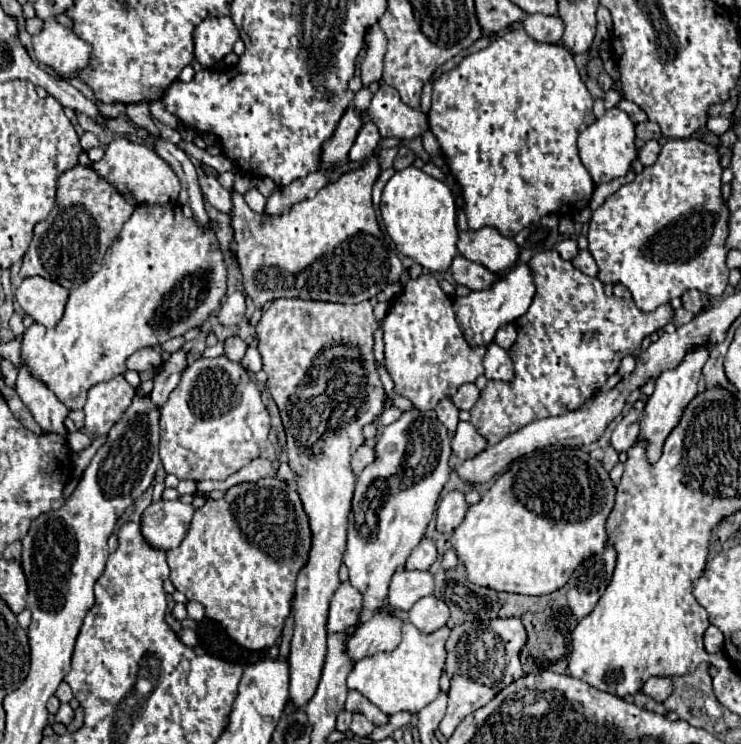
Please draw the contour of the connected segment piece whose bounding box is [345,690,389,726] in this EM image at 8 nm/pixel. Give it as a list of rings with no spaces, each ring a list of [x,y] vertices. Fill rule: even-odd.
[[[349,690],[347,694],[347,702],[345,702],[345,710],[349,712],[359,712],[363,716],[367,716],[375,726],[381,726],[381,724],[387,724],[389,722],[389,716],[385,712],[381,712],[375,704],[371,704],[361,692],[357,690]]]

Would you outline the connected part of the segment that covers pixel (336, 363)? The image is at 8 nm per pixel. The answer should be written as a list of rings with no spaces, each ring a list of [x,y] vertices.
[[[277,298],[271,302],[269,310],[261,316],[255,326],[259,338],[259,352],[263,356],[263,370],[267,372],[269,392],[281,410],[281,420],[287,432],[289,466],[295,472],[297,492],[303,500],[305,512],[309,516],[313,532],[313,548],[309,554],[309,564],[297,576],[297,588],[293,598],[293,638],[291,638],[291,700],[295,706],[305,706],[309,696],[317,690],[321,668],[327,656],[327,610],[333,592],[339,588],[339,566],[343,562],[345,540],[347,540],[347,516],[353,498],[355,474],[351,472],[351,456],[363,444],[363,426],[377,420],[385,410],[385,390],[379,380],[373,356],[373,332],[379,322],[375,322],[373,306],[369,300],[359,304],[337,304],[321,300],[301,300],[301,298]]]

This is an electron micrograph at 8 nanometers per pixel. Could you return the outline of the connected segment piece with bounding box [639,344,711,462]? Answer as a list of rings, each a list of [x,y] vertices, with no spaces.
[[[711,344],[695,346],[685,354],[683,362],[677,368],[663,372],[657,378],[655,392],[647,400],[649,408],[645,408],[645,420],[641,420],[641,434],[639,434],[643,440],[649,442],[649,448],[647,448],[649,462],[655,462],[657,456],[661,456],[661,444],[665,442],[665,436],[669,436],[669,432],[677,426],[677,420],[681,420],[681,412],[685,410],[685,404],[689,404],[689,400],[693,400],[693,396],[699,392],[701,368],[709,358],[709,350],[711,350]]]

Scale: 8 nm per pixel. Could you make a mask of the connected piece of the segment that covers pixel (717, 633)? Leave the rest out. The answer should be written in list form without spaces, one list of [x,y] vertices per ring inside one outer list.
[[[709,626],[705,632],[705,650],[715,654],[723,648],[723,632],[717,626]]]

